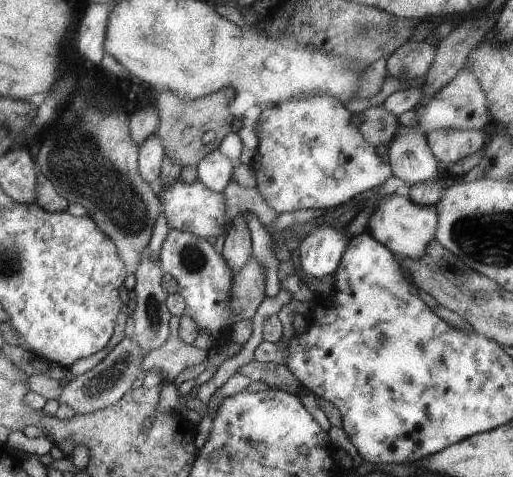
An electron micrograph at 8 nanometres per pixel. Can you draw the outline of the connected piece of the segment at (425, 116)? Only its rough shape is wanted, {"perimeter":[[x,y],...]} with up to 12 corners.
{"perimeter":[[463,68],[416,111],[425,132],[492,126],[488,97]]}

